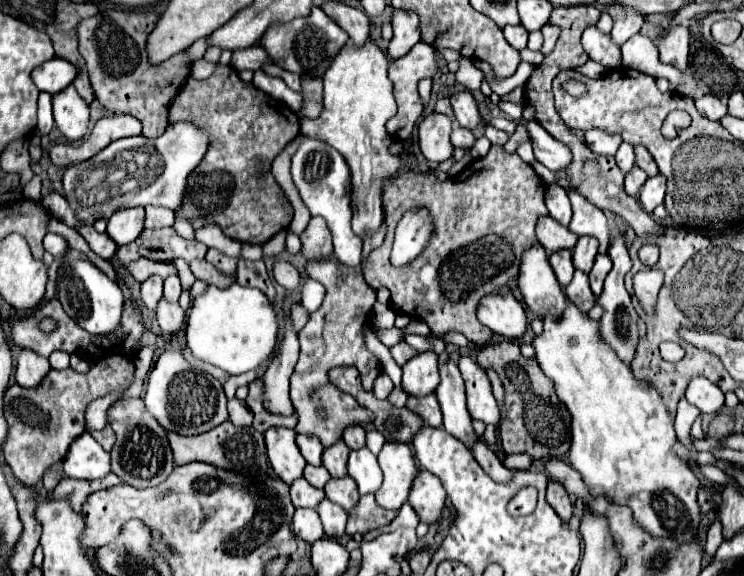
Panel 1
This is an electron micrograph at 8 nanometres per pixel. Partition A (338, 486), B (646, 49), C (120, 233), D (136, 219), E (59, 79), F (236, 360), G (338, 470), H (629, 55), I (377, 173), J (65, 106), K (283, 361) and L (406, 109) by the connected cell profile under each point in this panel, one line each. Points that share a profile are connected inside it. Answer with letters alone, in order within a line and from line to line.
A
B H
C D
E
F
G
I
J
K
L

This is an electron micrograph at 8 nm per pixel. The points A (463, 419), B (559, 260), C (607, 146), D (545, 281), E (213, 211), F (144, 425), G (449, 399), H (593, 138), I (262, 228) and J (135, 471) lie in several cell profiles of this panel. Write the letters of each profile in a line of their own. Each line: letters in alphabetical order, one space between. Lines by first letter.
A G
B
C H
D
E I
F J

